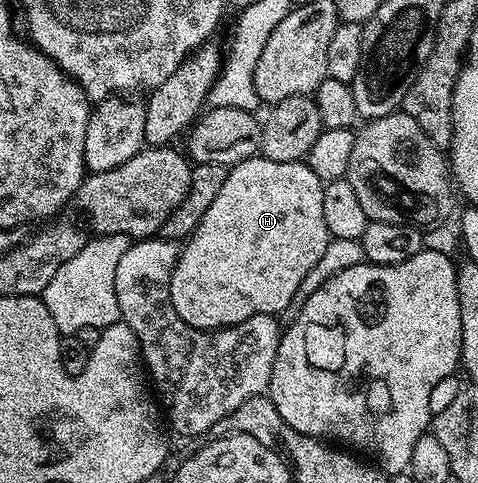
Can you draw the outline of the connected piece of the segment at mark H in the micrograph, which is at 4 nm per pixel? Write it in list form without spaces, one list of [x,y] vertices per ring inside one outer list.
[[[258,154],[232,165],[215,202],[180,249],[169,283],[175,314],[193,328],[220,330],[259,314],[284,313],[331,239],[323,218],[324,189],[325,184],[305,162],[271,162]]]

